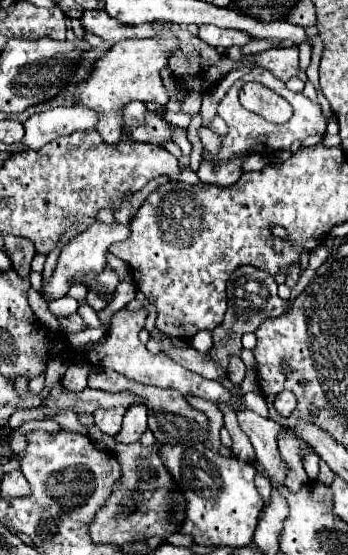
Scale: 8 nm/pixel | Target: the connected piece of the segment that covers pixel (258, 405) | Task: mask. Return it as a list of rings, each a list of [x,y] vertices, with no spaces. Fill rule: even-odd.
[[[248,392],[240,402],[242,402],[242,404],[246,404],[246,408],[250,408],[250,410],[258,412],[260,416],[268,416],[266,400],[264,400],[264,396],[260,396],[258,392]]]

